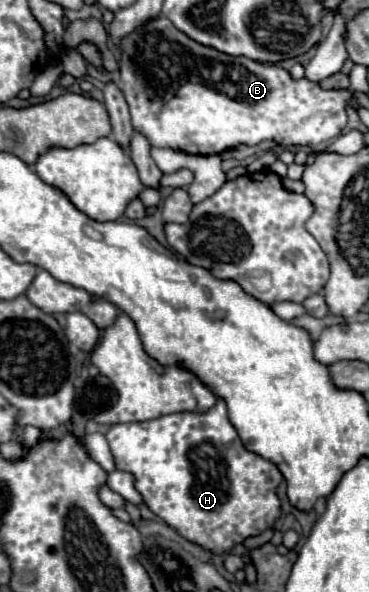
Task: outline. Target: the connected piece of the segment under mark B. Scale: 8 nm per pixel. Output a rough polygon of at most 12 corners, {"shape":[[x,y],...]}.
{"shape":[[166,16],[118,44],[134,132],[222,154],[320,144],[350,90],[202,46]]}

